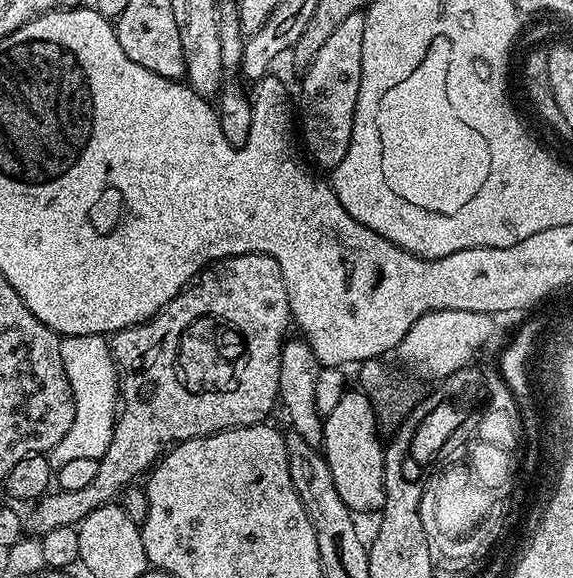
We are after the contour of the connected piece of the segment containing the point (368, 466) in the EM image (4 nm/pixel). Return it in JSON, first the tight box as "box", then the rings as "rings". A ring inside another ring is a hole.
{"box":[321,388,385,515],"rings":[[[348,388],[341,395],[337,407],[329,411],[323,418],[323,443],[321,452],[329,463],[329,475],[333,475],[333,484],[341,494],[345,507],[349,507],[356,515],[362,513],[378,514],[385,503],[385,467],[383,466],[384,442],[376,425],[374,409],[370,399],[358,388]]]}

